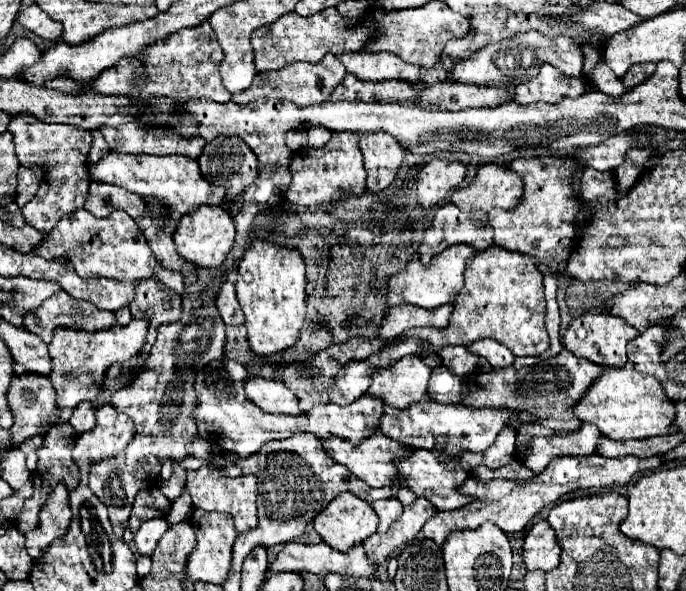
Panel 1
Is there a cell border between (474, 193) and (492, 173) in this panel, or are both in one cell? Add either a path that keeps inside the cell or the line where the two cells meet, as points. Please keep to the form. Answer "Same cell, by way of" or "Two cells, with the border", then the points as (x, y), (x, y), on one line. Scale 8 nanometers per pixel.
Same cell, by way of (481, 182)

